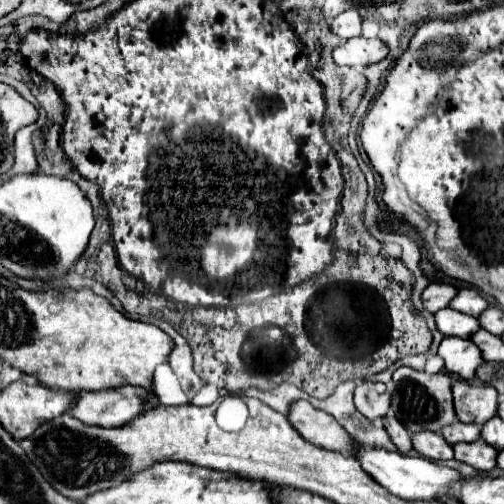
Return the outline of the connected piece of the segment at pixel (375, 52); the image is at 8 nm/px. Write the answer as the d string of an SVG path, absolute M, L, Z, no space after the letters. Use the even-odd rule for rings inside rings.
M351 38L333 50L333 60L345 66L367 68L389 56L389 46L379 38Z

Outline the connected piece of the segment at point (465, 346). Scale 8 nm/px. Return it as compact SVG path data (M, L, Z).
M447 336L443 338L437 354L445 360L447 372L459 374L465 380L477 378L477 368L485 364L481 350L475 348L475 342L471 342L469 338Z

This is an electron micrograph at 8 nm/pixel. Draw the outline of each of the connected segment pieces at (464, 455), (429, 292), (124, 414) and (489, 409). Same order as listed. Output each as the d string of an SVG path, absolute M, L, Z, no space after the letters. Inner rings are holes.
M481 438L475 440L475 442L459 442L453 446L455 450L455 460L461 460L461 462L467 462L469 466L481 470L481 472L489 472L497 466L497 450L483 442Z
M431 282L431 284L425 288L425 292L423 292L421 298L423 298L425 308L427 308L431 314L435 314L435 312L447 308L447 306L451 304L451 300L455 298L457 292L459 292L459 290L457 290L453 284Z
M123 386L119 390L99 390L99 392L75 392L75 406L71 406L71 414L85 424L97 426L121 426L135 416L139 416L145 408L143 400L147 398L147 406L159 404L157 396L149 396L143 388Z
M465 380L453 384L455 412L461 422L483 426L497 414L497 390L493 386L469 386Z

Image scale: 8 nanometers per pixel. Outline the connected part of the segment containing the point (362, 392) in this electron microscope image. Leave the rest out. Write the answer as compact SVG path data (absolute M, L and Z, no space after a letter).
M361 382L355 388L355 406L369 420L383 418L389 410L389 404L391 404L391 392L387 390L385 384Z

